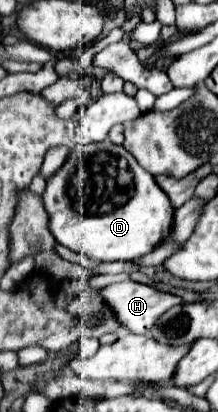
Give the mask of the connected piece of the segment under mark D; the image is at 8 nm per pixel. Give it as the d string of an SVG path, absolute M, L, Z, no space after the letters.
M111 141L75 147L43 191L49 231L59 245L97 261L131 261L163 243L173 227L173 207L155 179Z

